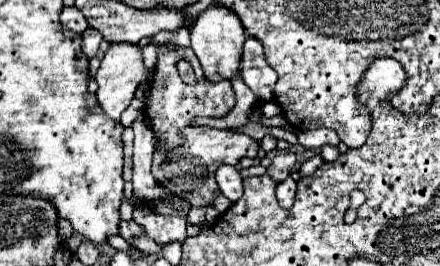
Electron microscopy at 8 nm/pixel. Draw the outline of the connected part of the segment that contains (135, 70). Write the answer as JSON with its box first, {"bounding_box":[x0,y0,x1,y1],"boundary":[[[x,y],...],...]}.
{"bounding_box":[95,44,153,120],"boundary":[[[111,44],[109,50],[105,52],[103,60],[101,60],[101,66],[95,74],[95,80],[99,84],[99,90],[97,90],[97,100],[103,108],[103,112],[107,116],[111,116],[113,120],[119,120],[121,112],[131,104],[133,100],[133,94],[137,90],[137,86],[141,82],[147,82],[153,78],[153,72],[145,68],[143,64],[143,56],[141,56],[141,46],[137,44]]]}

